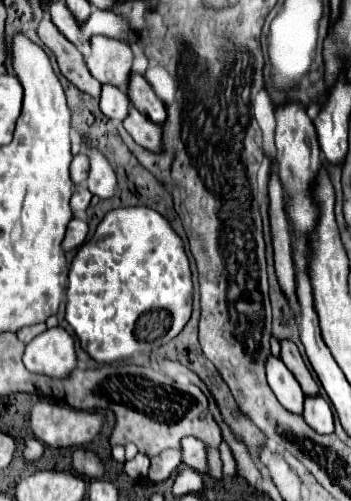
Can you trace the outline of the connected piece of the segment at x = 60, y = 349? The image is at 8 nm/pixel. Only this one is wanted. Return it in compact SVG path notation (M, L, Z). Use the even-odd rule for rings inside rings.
M60 326L48 328L40 336L36 336L30 344L26 344L22 362L30 372L54 378L68 376L70 370L76 366L74 340Z

